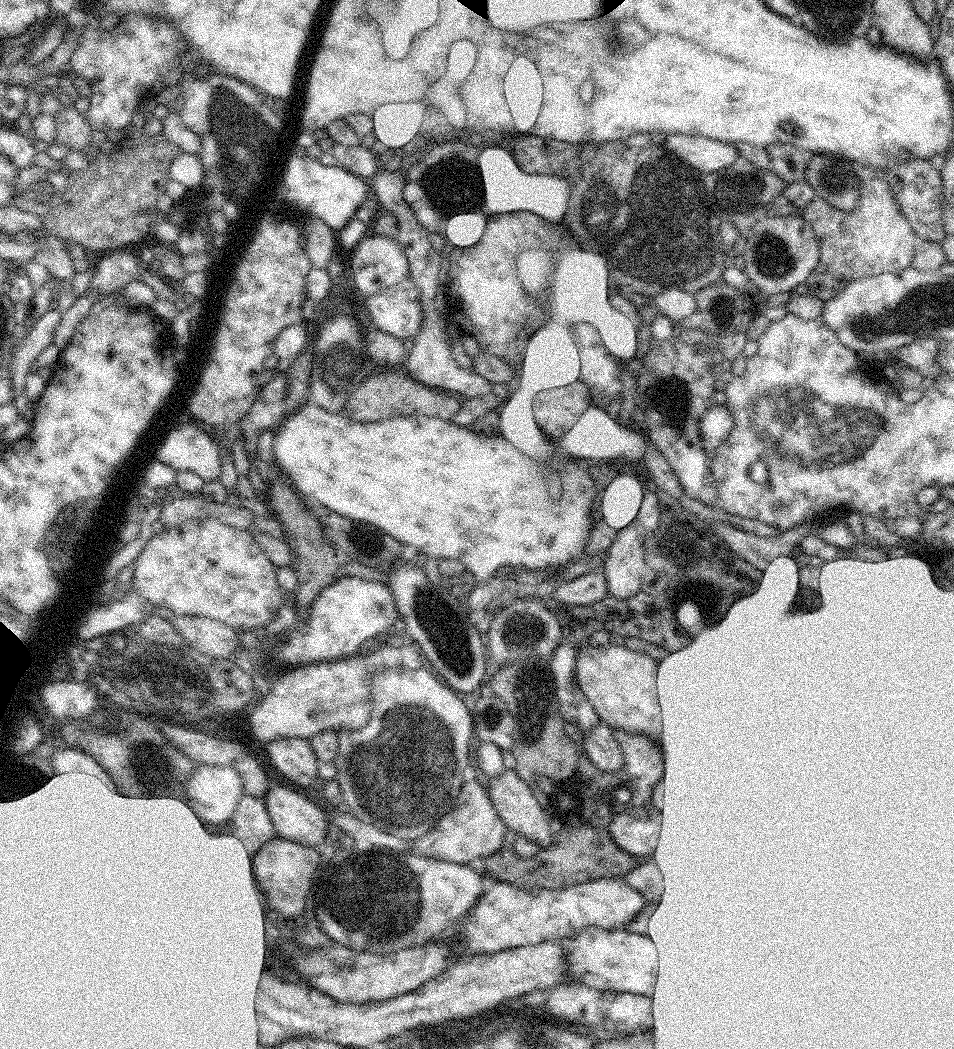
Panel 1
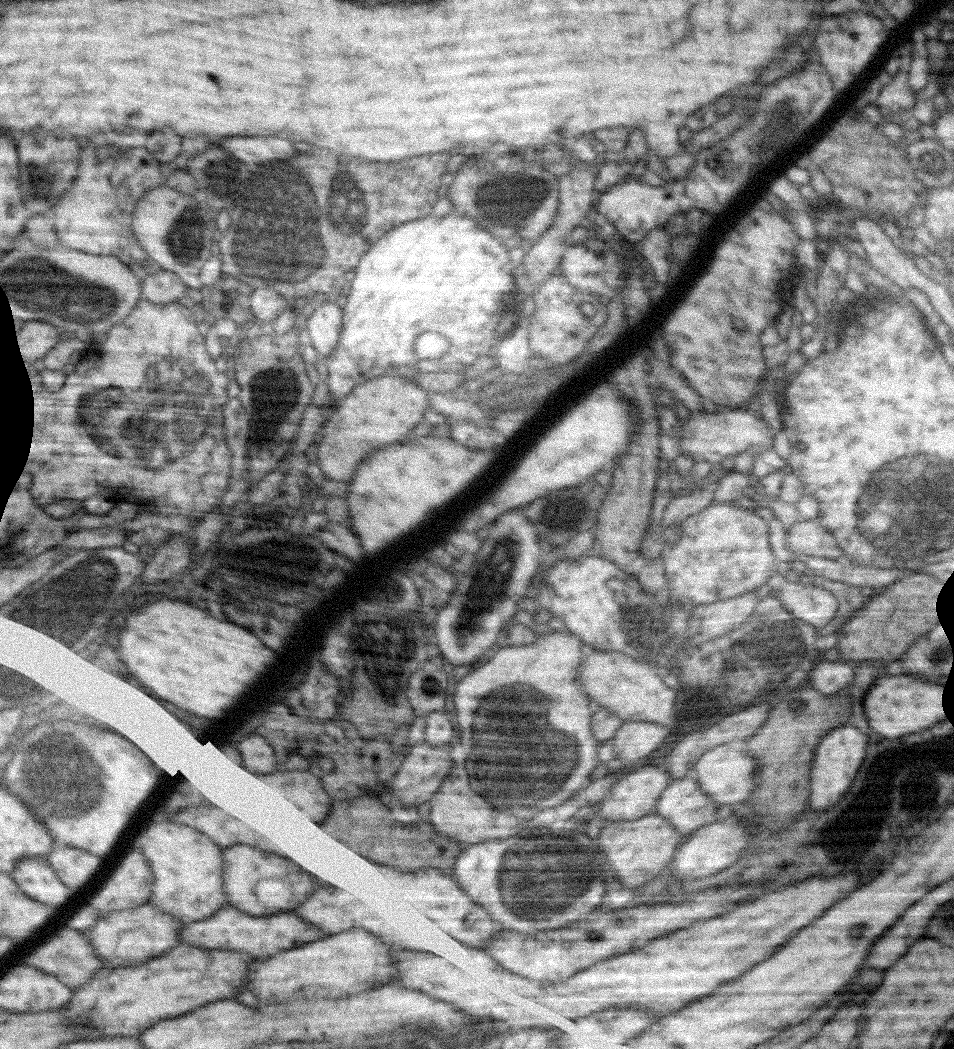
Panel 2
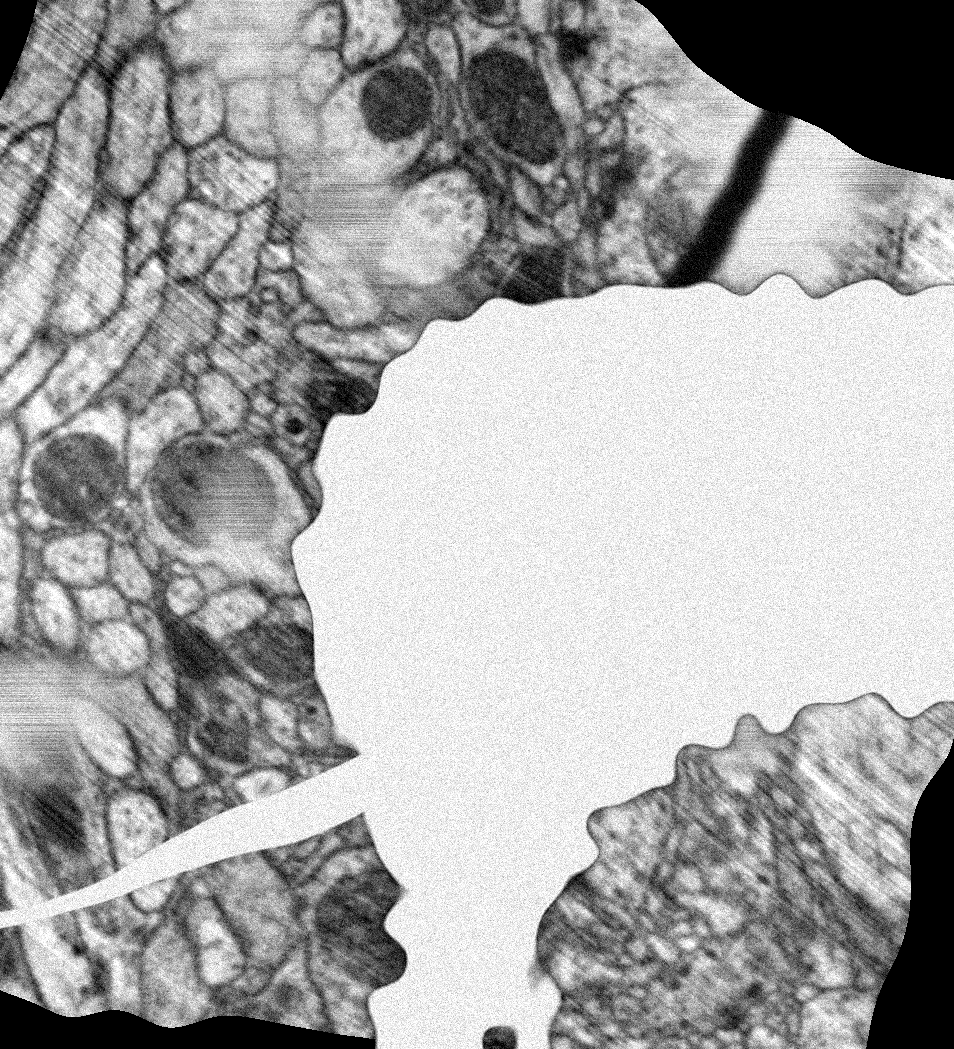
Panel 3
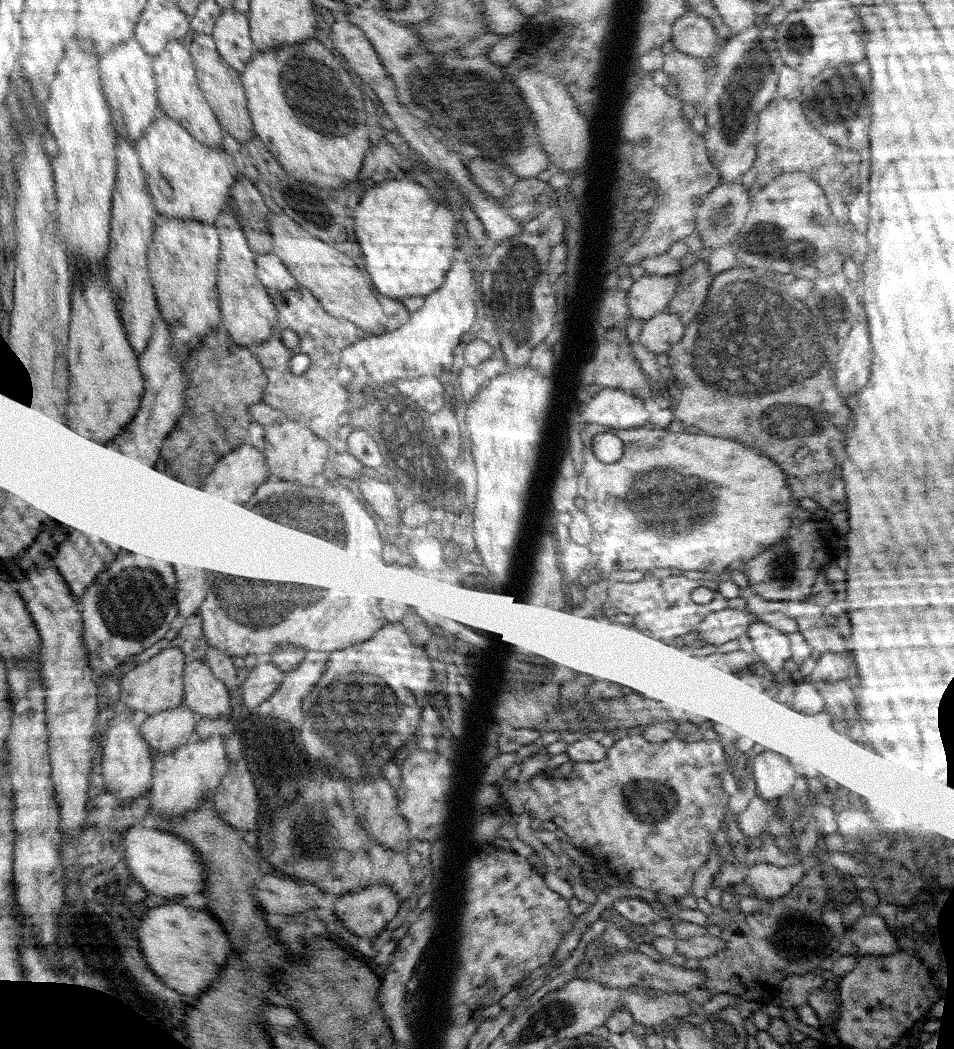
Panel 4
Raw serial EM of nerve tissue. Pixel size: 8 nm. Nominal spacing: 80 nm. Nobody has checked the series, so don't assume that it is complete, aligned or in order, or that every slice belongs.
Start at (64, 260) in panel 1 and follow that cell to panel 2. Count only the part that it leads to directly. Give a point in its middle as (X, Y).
(941, 218)

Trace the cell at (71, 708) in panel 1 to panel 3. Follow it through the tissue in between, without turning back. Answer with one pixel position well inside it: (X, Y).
(185, 771)

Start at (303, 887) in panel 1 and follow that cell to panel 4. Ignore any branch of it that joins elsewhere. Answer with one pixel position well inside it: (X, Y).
(152, 684)

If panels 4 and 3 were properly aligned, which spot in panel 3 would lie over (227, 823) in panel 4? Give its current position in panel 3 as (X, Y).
(157, 709)

